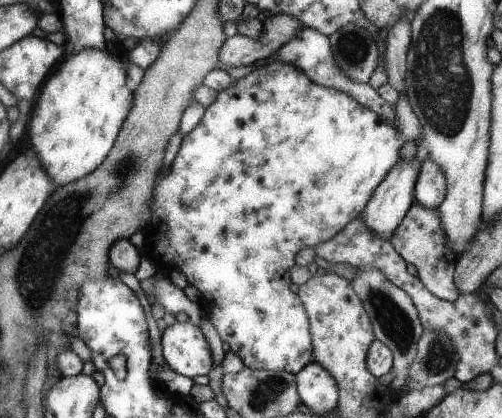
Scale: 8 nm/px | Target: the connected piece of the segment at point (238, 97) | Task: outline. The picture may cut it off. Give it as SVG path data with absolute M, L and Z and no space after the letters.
M271 59L270 63L255 67L248 74L232 81L228 87L219 91L216 99L204 109L199 122L182 137L179 149L173 161L159 171L154 186L154 199L151 201L151 222L146 228L146 245L140 250L142 255L154 263L157 271L170 273L179 270L189 286L195 287L207 301L205 309L207 321L215 328L221 341L229 345L231 353L235 353L244 367L252 370L271 370L272 372L289 372L296 374L302 367L313 360L313 346L310 338L310 320L301 305L299 296L289 291L289 269L293 267L293 257L303 247L315 247L327 239L331 239L361 215L362 209L369 203L374 189L386 179L387 173L399 160L399 149L403 144L398 129L371 109L363 107L353 97L333 88L313 83L301 69L291 67L289 62Z

